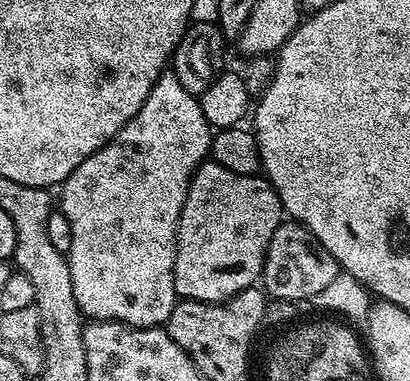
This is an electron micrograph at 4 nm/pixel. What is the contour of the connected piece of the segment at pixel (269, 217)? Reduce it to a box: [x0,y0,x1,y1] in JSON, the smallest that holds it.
[173,161,283,303]

